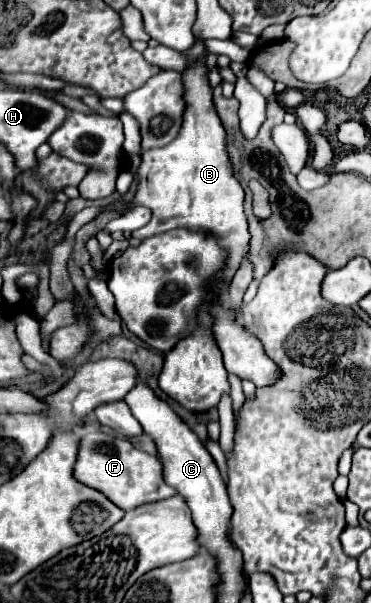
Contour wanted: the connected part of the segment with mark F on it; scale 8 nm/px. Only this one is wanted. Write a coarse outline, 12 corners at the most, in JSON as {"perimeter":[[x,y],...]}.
{"perimeter":[[100,430],[74,478],[122,510],[174,496],[156,456]]}

